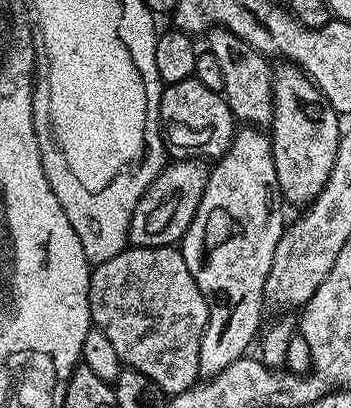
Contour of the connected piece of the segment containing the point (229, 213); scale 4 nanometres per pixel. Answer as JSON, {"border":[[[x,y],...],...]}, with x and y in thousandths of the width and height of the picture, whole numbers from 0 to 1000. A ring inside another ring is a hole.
{"border":[[[732,314],[678,316],[641,380],[615,390],[598,414],[578,490],[567,490],[567,520],[556,520],[544,559],[533,559],[510,596],[521,637],[533,637],[533,667],[544,667],[556,696],[567,696],[567,716],[578,716],[595,767],[567,853],[575,919],[604,922],[635,912],[647,892],[701,875],[707,858],[698,855],[718,838],[724,846],[749,799],[744,750],[758,748],[761,667],[772,667],[772,637],[783,637],[783,598],[795,598],[818,551],[812,515],[818,505],[801,480],[795,431],[783,431],[783,382],[769,331]]]}

